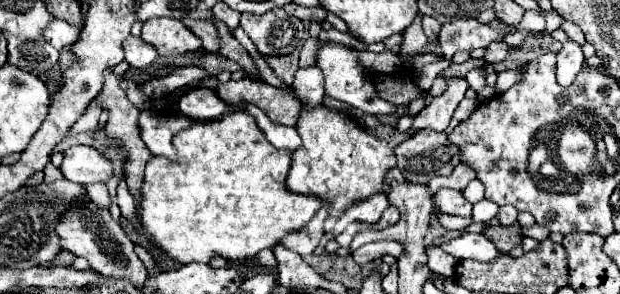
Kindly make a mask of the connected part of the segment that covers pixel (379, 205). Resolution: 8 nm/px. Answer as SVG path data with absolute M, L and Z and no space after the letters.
M378 193L378 195L374 195L374 197L366 199L366 201L360 201L360 203L350 205L350 207L344 211L344 215L338 219L336 227L334 227L330 233L324 234L319 245L314 250L314 253L320 255L325 249L327 242L342 233L342 231L346 229L346 225L350 225L352 221L366 221L366 223L372 223L372 225L378 223L380 217L382 217L382 213L384 213L384 209L386 209L388 205L390 205L390 203L388 203L386 193Z

